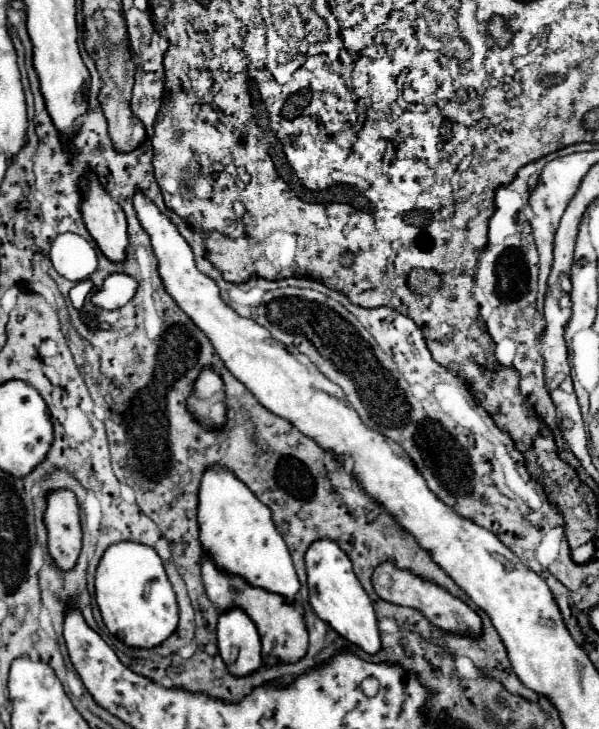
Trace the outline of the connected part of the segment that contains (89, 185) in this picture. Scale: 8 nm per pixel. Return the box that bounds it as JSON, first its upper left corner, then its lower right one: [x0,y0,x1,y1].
[82,175,128,263]

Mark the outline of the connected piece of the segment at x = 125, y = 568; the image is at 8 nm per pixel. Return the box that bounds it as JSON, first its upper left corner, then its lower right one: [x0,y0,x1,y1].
[96,541,178,649]

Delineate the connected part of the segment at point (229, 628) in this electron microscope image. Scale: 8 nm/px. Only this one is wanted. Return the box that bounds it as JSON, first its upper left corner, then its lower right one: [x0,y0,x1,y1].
[216,609,262,677]

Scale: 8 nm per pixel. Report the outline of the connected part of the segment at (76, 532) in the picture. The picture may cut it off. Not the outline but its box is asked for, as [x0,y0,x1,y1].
[44,491,82,569]

